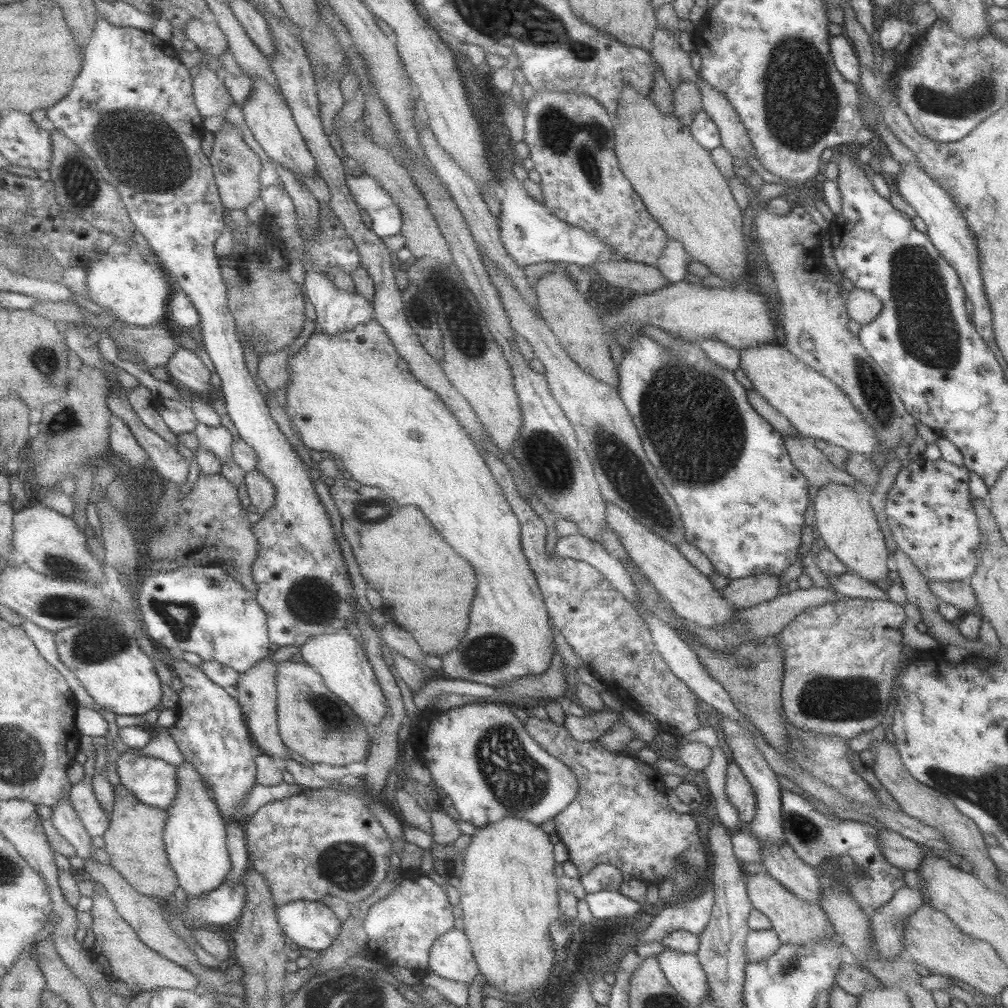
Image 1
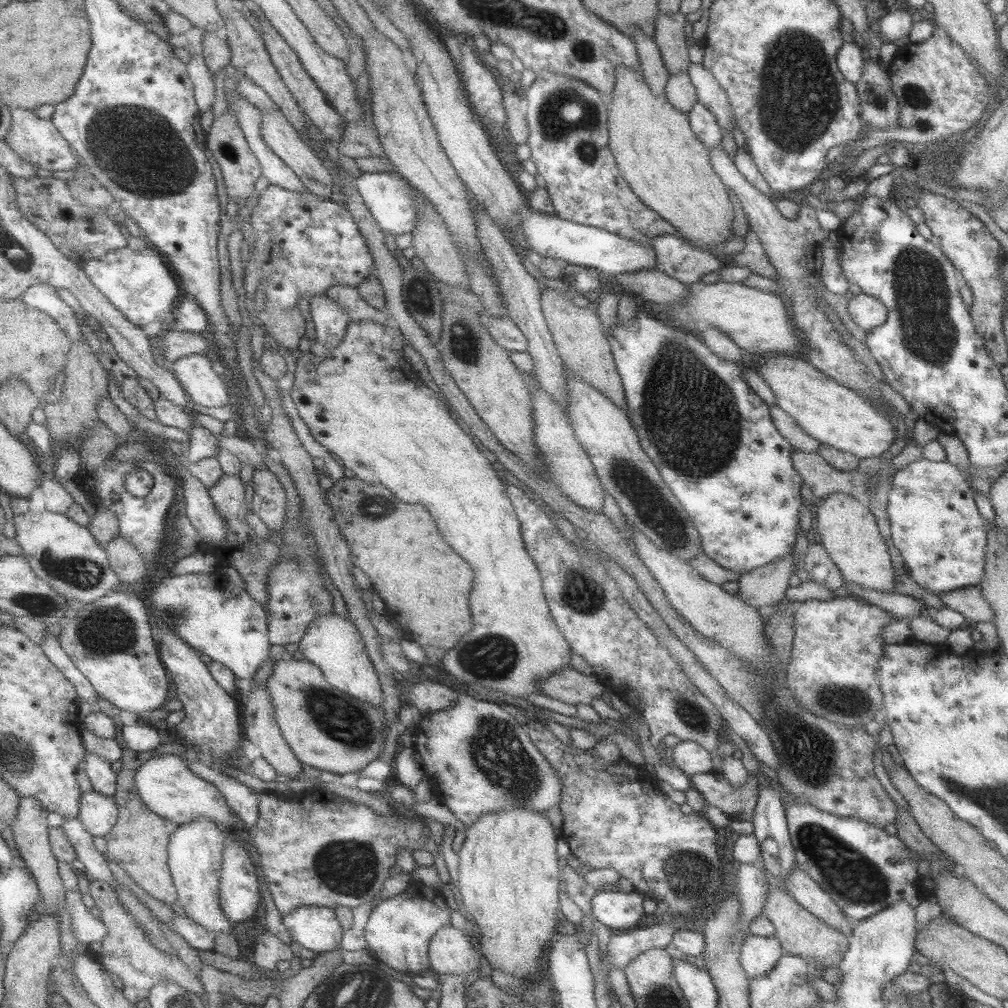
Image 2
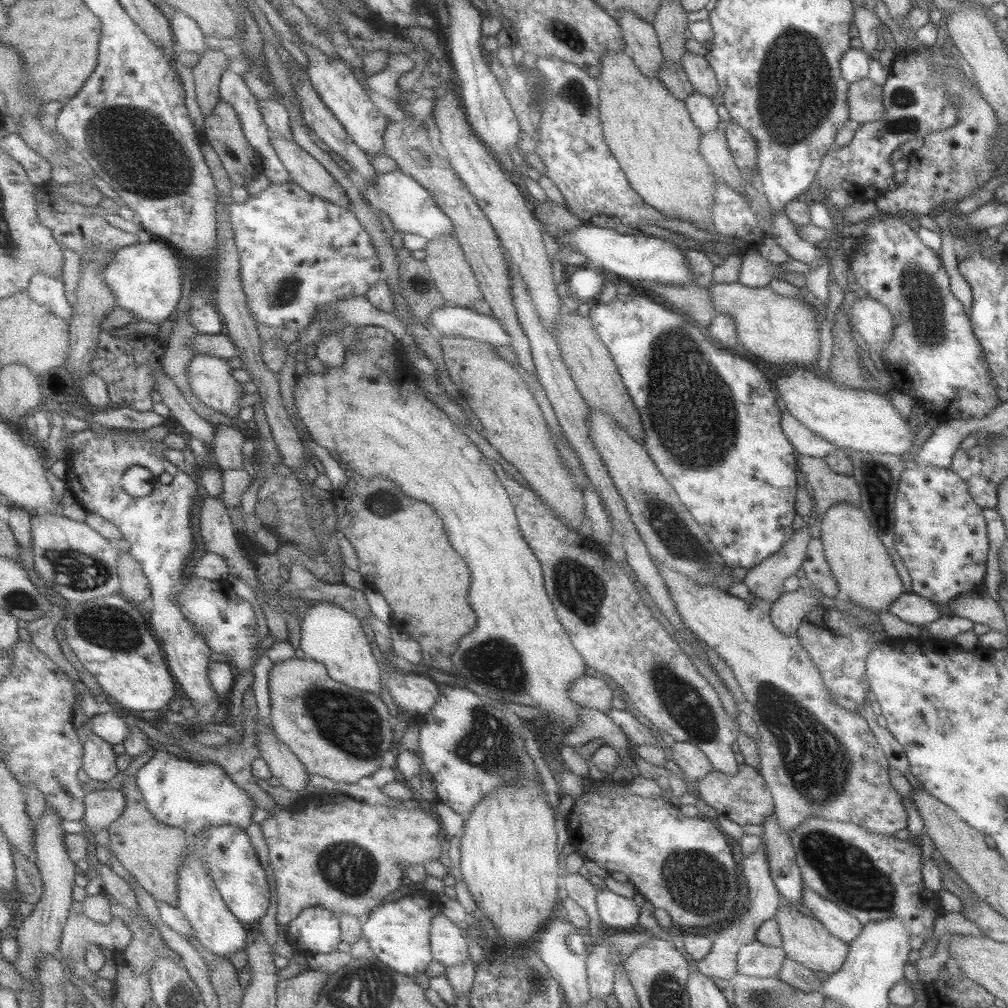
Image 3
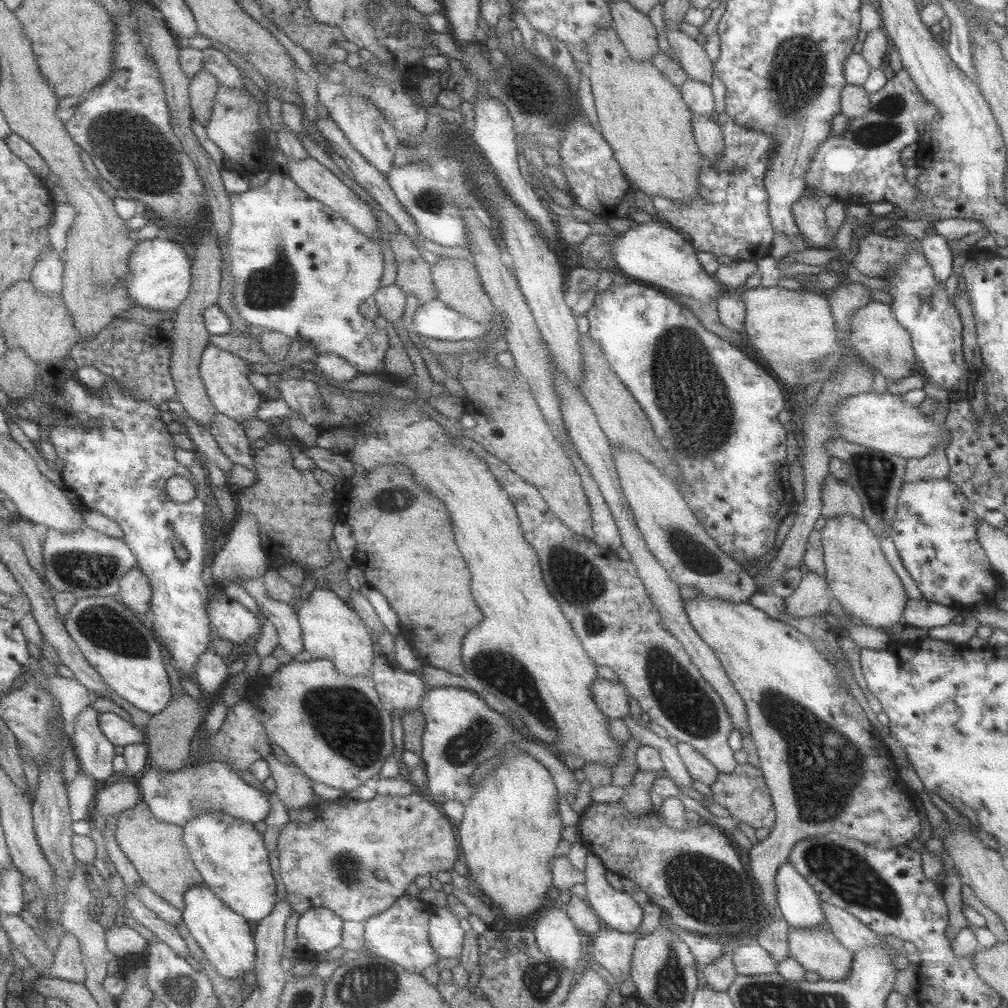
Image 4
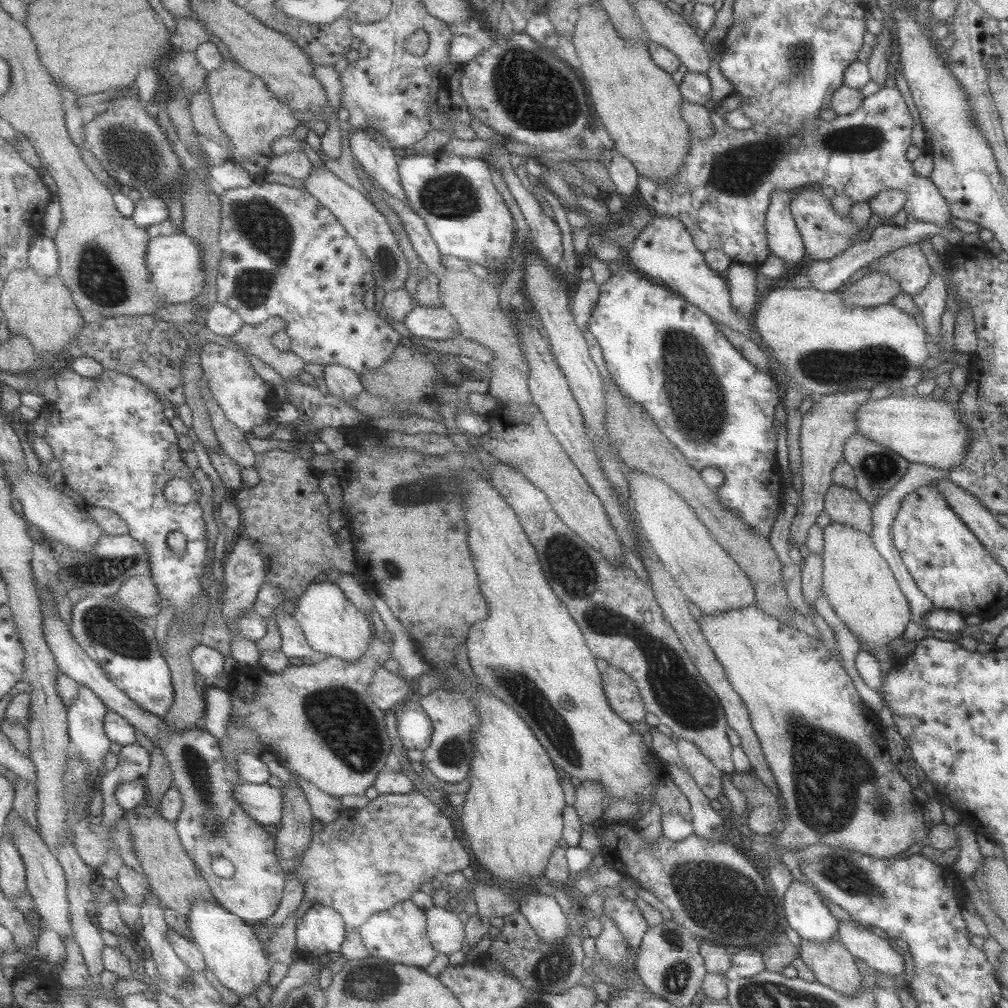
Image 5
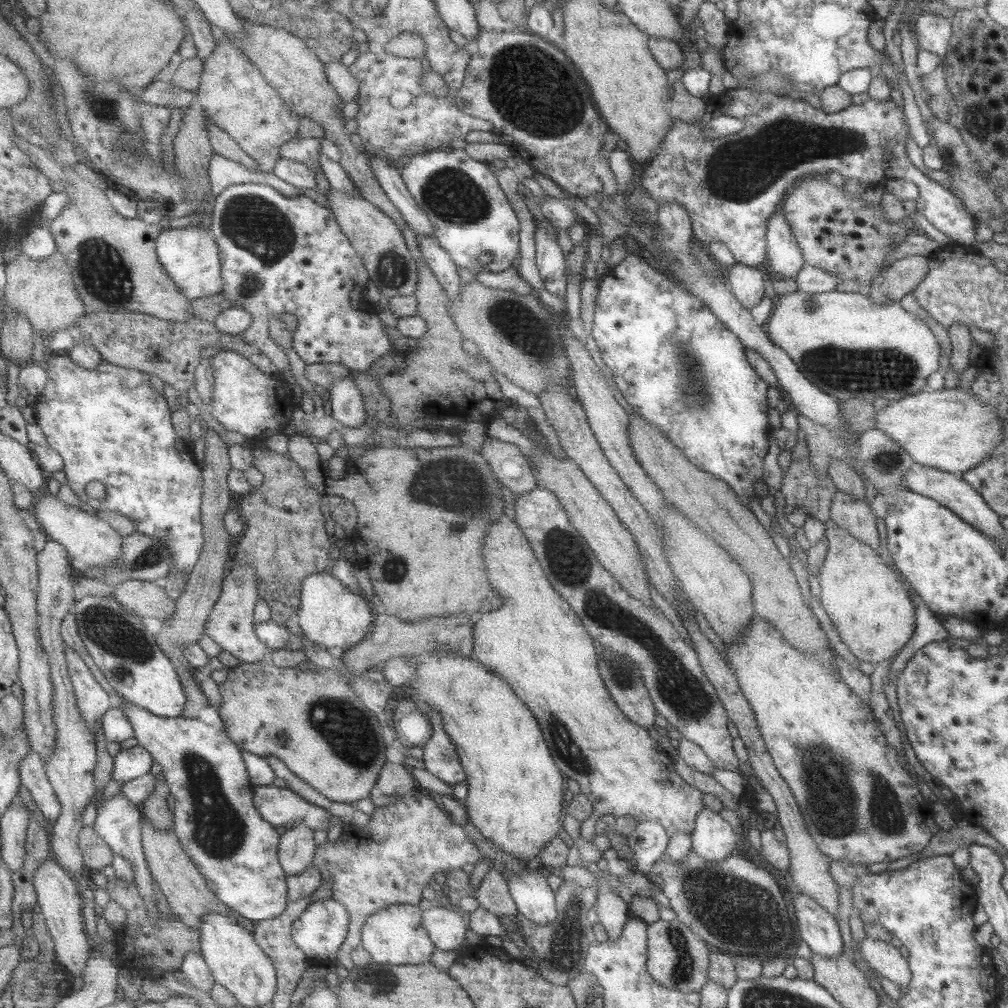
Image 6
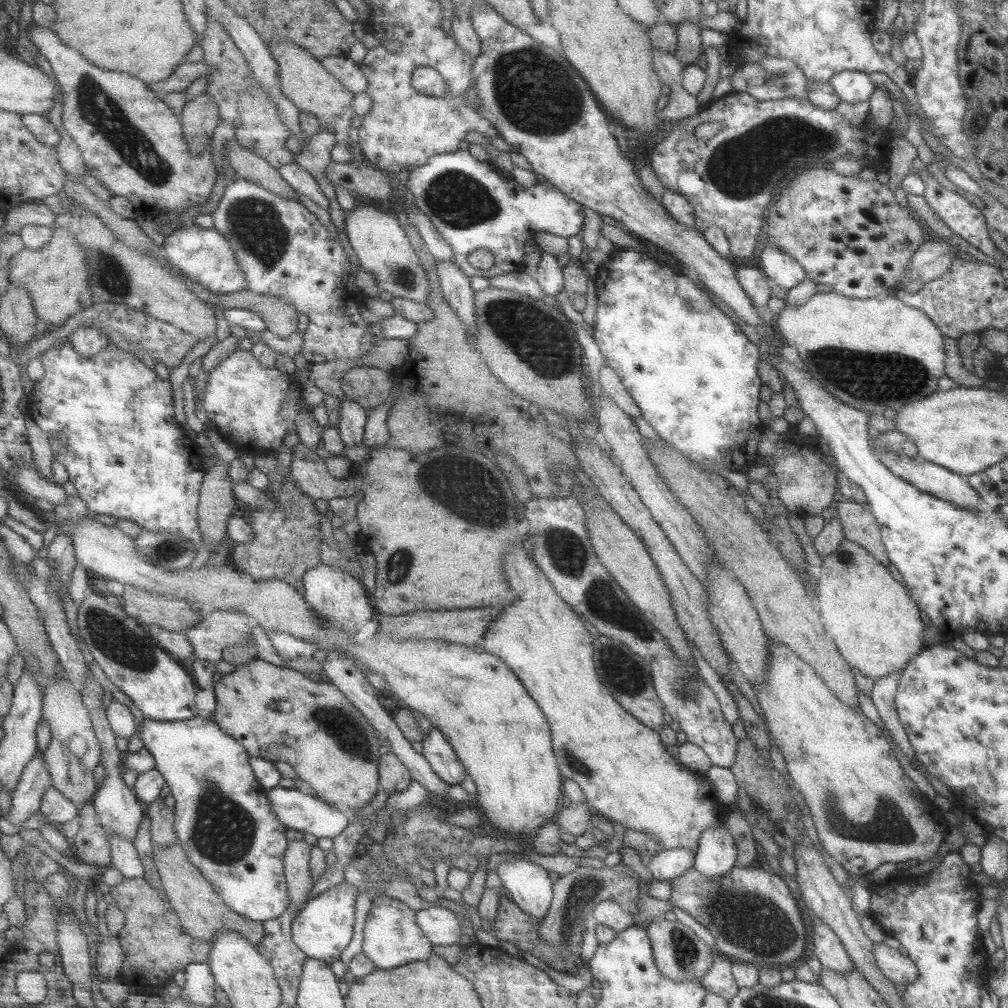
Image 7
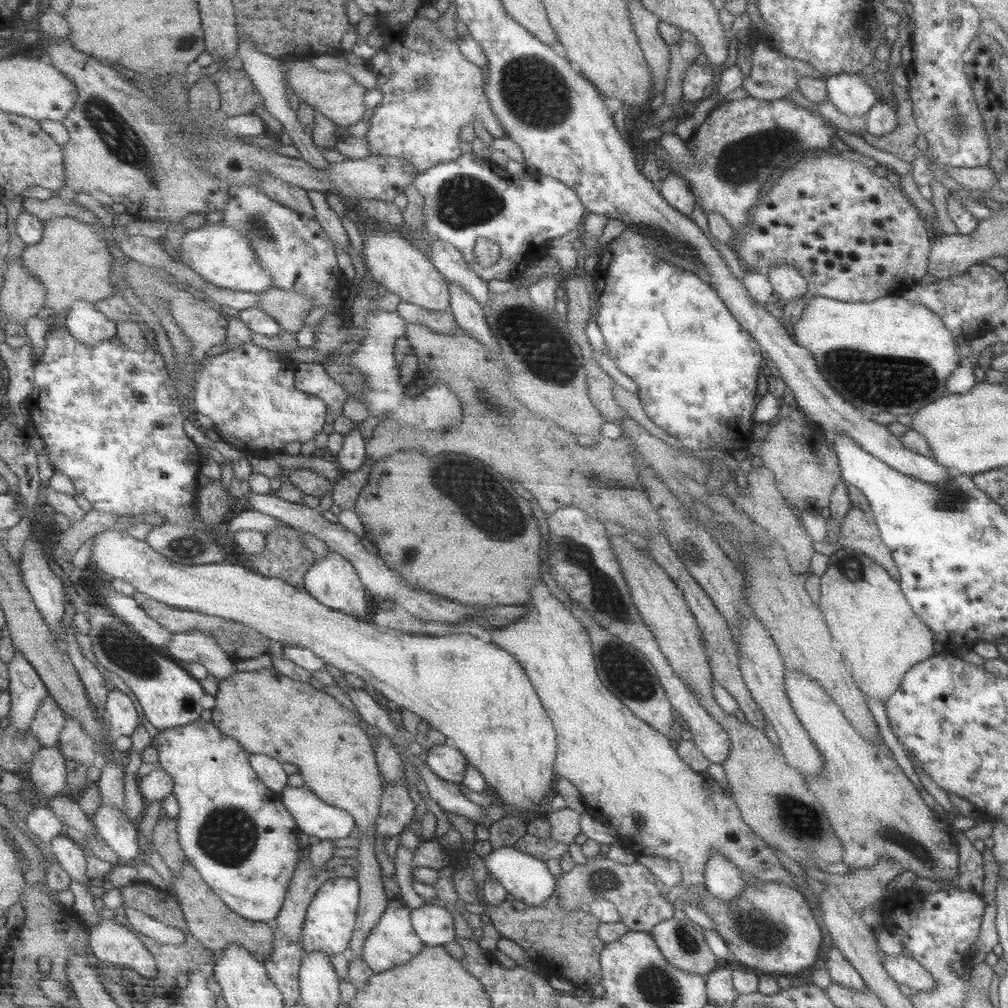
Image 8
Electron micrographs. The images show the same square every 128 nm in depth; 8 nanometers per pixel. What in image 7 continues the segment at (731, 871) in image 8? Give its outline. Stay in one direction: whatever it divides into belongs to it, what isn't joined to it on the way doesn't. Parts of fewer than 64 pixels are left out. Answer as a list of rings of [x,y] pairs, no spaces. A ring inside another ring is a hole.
[[[708,827],[697,840],[693,868],[709,880],[719,880],[736,864],[737,850],[730,832],[723,827]]]

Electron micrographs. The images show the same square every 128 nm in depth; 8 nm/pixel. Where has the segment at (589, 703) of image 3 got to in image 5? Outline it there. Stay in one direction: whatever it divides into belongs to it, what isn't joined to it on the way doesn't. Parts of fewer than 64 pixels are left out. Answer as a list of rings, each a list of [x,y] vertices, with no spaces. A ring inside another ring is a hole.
[[[607,665],[600,673],[601,685],[609,707],[627,723],[642,723],[645,710],[636,684],[621,669]]]

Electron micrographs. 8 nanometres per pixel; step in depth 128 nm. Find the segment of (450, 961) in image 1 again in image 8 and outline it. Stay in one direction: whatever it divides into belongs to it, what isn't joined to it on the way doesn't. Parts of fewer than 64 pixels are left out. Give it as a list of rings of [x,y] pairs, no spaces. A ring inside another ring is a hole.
[[[424,904],[413,910],[412,920],[425,945],[441,946],[456,940],[453,914],[444,907]]]

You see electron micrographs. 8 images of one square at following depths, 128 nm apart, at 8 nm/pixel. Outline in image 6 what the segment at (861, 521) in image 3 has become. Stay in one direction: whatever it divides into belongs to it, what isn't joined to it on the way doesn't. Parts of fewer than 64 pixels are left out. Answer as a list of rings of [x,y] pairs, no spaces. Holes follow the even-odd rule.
[[[829,519],[824,522],[825,558],[817,576],[820,603],[849,652],[873,666],[895,656],[915,630],[915,607],[879,553]]]

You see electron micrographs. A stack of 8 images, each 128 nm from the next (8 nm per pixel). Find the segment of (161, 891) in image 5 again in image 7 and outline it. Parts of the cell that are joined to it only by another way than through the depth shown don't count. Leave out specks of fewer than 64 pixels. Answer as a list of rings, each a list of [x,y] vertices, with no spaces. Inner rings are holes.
[[[157,843],[153,851],[155,851],[155,863],[157,863],[157,869],[160,872],[161,885],[170,898],[185,930],[193,938],[213,943],[217,934],[221,934],[223,928],[227,928],[227,930],[237,930],[249,938],[255,946],[265,940],[265,924],[235,912],[214,889],[211,881],[207,880],[207,877],[191,862],[181,843],[171,844],[167,848],[163,848]]]

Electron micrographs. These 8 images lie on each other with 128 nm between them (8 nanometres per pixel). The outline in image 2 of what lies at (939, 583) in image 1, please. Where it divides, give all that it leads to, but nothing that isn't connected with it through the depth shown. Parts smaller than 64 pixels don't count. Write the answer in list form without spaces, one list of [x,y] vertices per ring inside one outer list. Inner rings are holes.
[[[979,585],[955,588],[937,596],[947,608],[955,610],[971,623],[989,622],[993,618],[993,609],[983,599]]]

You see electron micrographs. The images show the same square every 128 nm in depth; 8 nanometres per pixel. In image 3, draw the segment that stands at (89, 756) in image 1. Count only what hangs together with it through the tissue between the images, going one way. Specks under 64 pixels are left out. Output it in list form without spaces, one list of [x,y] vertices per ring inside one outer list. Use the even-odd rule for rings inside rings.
[[[105,788],[86,793],[86,814],[84,823],[93,834],[107,831],[127,808],[127,797],[123,789]]]

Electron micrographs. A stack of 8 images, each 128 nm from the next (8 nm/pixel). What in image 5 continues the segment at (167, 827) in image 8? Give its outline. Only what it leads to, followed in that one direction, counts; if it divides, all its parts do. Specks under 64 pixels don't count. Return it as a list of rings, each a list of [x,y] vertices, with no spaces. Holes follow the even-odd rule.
[[[155,747],[152,752],[152,763],[149,774],[145,777],[148,786],[148,802],[156,808],[157,813],[162,812],[161,802],[163,794],[174,784],[175,774],[171,770],[169,760],[163,755],[160,749]]]

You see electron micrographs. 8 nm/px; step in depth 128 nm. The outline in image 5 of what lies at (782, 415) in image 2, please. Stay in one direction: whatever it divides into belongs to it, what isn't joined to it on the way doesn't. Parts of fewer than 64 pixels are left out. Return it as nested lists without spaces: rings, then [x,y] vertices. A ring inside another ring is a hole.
[[[859,434],[850,436],[843,442],[843,460],[853,468],[855,491],[870,505],[877,503],[887,491],[891,490],[910,464],[901,455]]]

